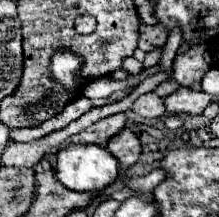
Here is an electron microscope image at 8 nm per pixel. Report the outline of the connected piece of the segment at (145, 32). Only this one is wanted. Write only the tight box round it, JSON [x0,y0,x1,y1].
[139,22,167,52]

